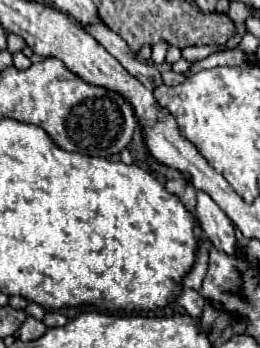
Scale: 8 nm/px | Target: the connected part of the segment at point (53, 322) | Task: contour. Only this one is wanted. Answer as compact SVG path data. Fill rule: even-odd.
M46 312L46 316L44 316L42 322L44 322L48 328L58 328L58 326L64 326L64 324L68 322L68 318L62 316L62 314L58 314L58 312Z

